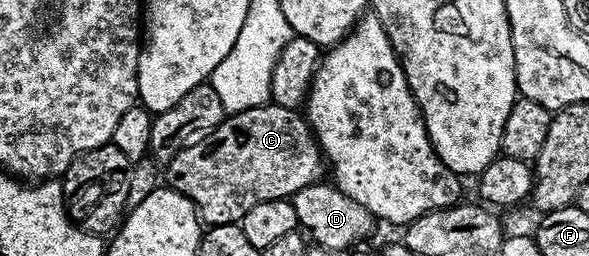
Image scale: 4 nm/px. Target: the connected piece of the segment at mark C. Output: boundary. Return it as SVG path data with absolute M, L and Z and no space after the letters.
M273 103L262 104L244 112L228 115L201 142L193 142L193 146L185 146L177 158L165 165L165 184L189 198L195 204L200 221L204 225L239 224L261 202L270 200L286 200L307 184L314 184L325 172L325 157L319 151L319 143L311 133L306 119L296 109L277 106Z

